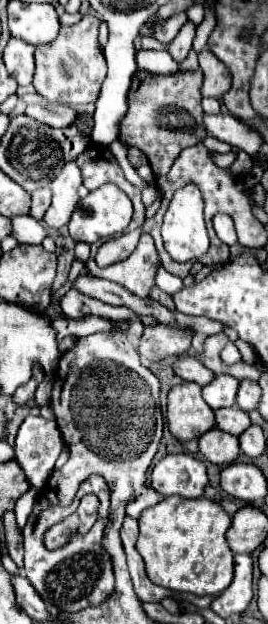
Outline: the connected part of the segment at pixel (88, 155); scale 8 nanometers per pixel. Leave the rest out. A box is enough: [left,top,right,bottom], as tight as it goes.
[76,143,144,229]

